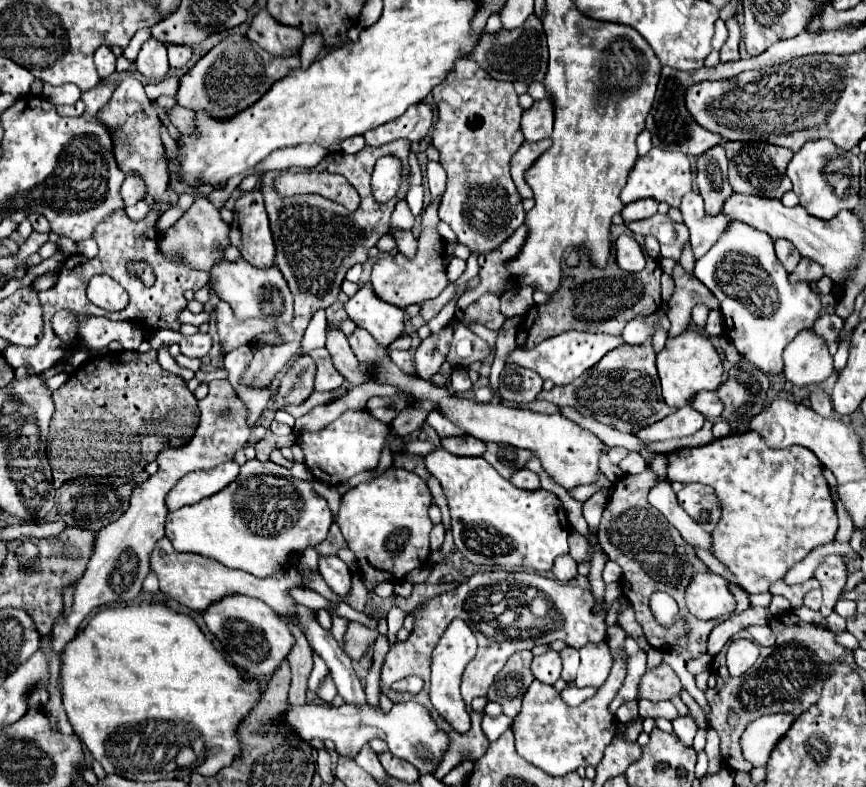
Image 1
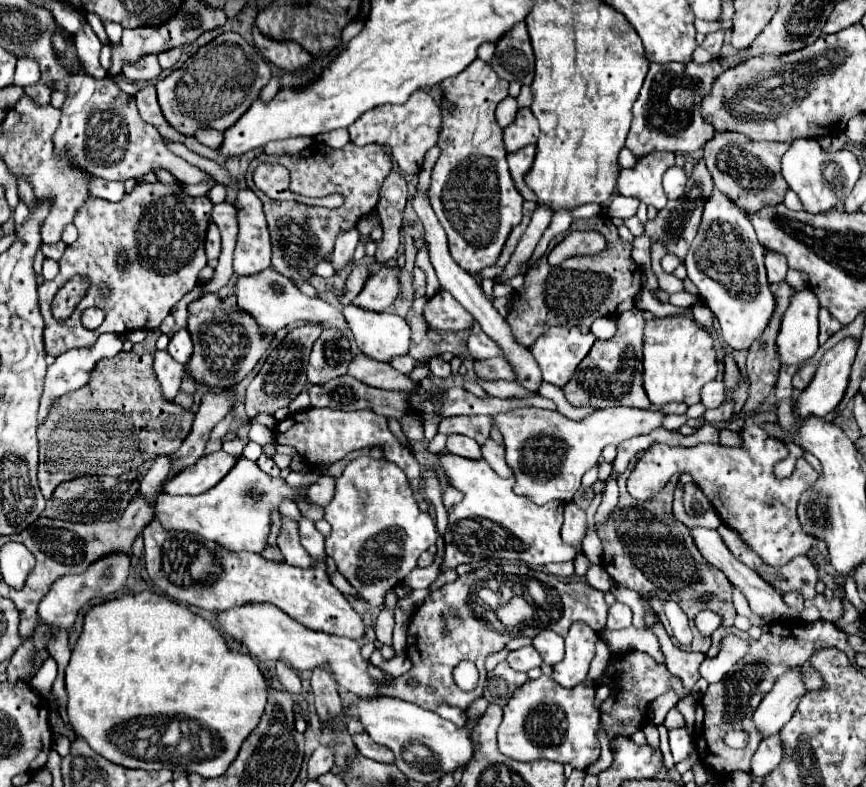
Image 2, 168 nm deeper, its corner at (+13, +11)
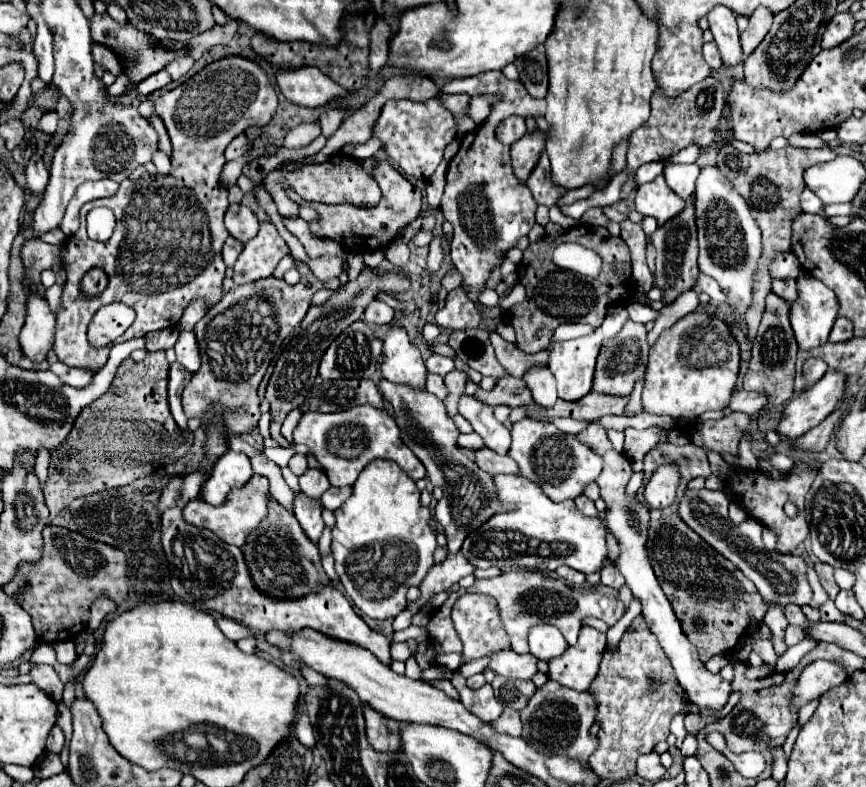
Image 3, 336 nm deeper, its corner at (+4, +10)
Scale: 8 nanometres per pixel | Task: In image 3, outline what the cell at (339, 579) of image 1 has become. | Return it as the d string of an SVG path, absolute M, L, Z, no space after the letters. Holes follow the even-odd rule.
M303 492L295 494L295 500L293 500L293 512L299 520L299 524L303 526L305 534L317 542L325 524L323 524L323 518L321 518L321 502L319 500L313 500L309 496L305 496Z

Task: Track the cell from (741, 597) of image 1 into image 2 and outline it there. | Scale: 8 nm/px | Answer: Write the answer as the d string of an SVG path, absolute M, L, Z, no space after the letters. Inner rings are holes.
M630 469L620 475L620 511L612 513L612 517L608 517L604 525L596 525L598 537L604 547L602 565L616 585L628 587L638 593L650 593L650 595L654 593L656 597L650 599L650 605L654 611L662 611L660 599L676 601L688 615L690 627L694 631L692 643L686 647L682 645L682 649L706 653L710 649L710 637L702 637L696 633L694 617L702 609L710 609L710 611L716 611L724 619L726 627L732 627L736 609L732 605L730 581L720 569L710 565L700 555L700 551L696 549L690 537L690 531L672 515L672 495L678 485L678 477L674 477L672 483L662 493L652 497L650 501L638 501L626 491L628 473ZM706 593L712 595L710 603L706 605L698 601L694 603L696 597L706 595Z

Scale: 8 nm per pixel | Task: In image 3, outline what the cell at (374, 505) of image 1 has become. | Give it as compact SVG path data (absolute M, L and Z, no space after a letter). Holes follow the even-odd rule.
M373 460L357 478L355 486L353 486L353 494L351 498L335 510L335 516L337 516L337 524L333 526L333 542L331 542L331 552L333 552L333 558L335 558L335 572L347 592L347 596L351 598L351 602L363 612L367 614L369 618L375 618L375 620L387 620L387 618L395 618L401 610L405 610L405 594L411 586L419 586L423 582L423 578L427 576L429 568L433 566L433 550L437 548L437 538L435 538L435 532L429 528L429 510L425 506L421 506L421 500L419 500L419 490L415 486L415 482L391 460Z

